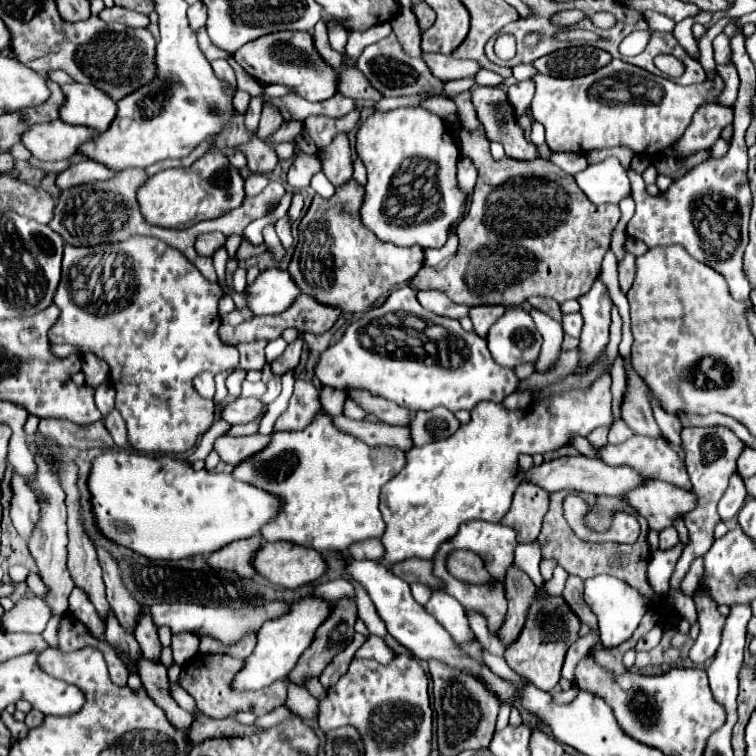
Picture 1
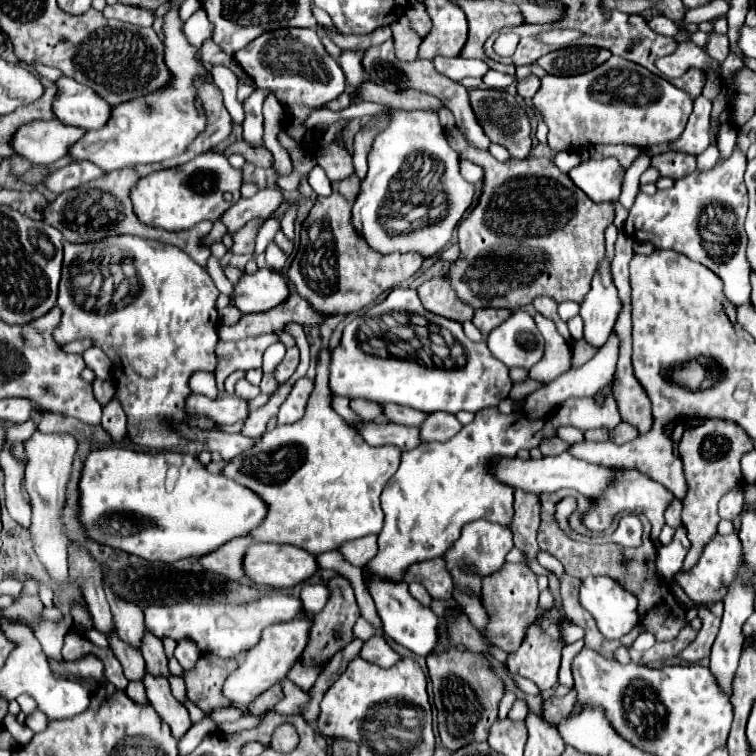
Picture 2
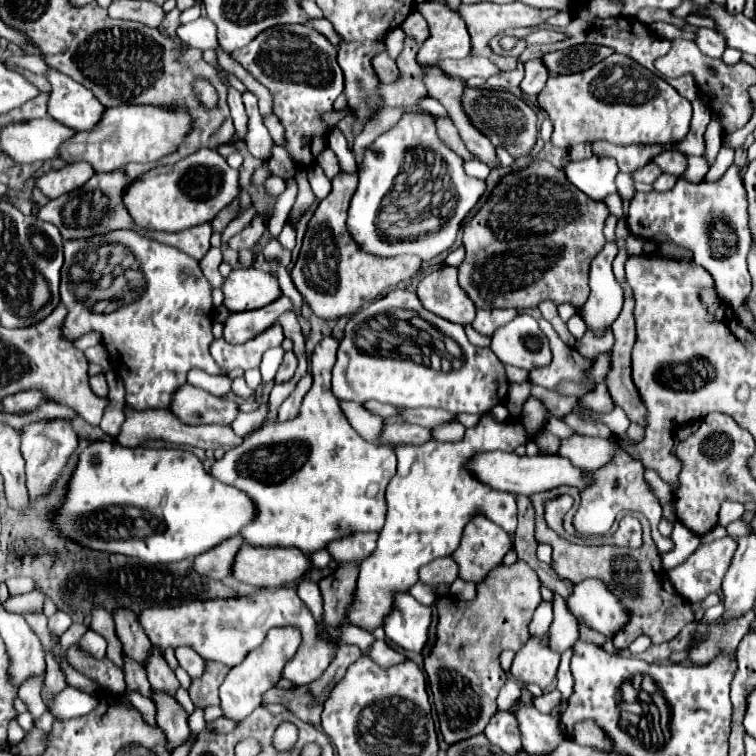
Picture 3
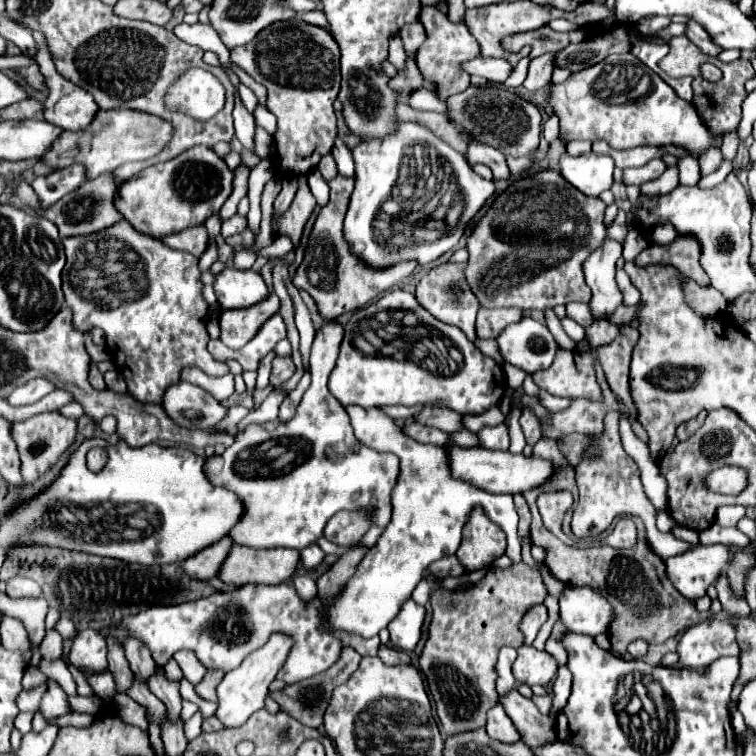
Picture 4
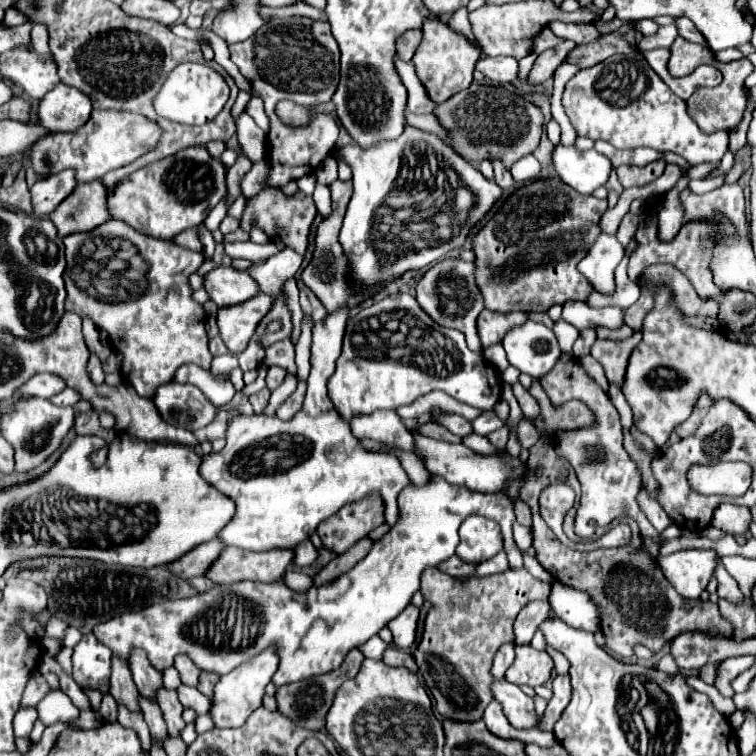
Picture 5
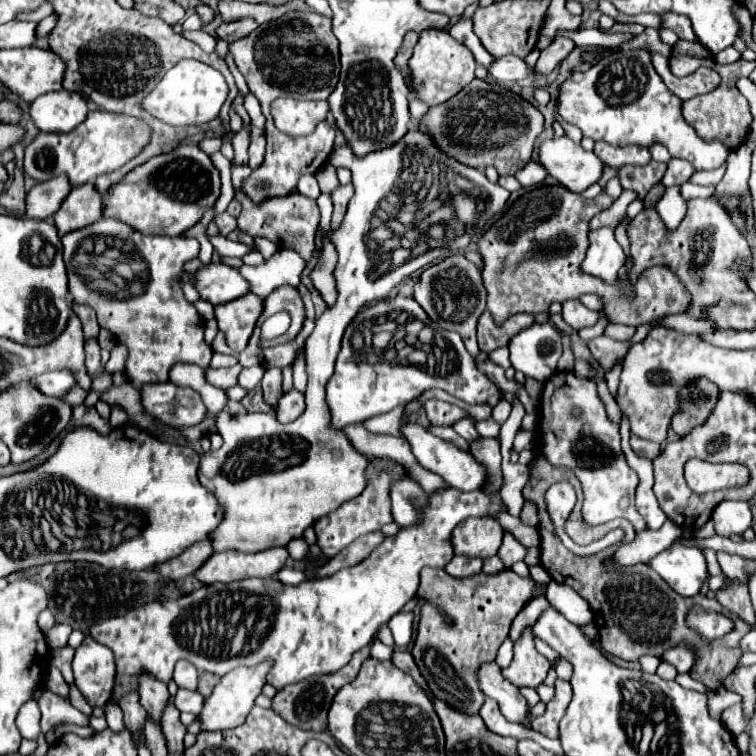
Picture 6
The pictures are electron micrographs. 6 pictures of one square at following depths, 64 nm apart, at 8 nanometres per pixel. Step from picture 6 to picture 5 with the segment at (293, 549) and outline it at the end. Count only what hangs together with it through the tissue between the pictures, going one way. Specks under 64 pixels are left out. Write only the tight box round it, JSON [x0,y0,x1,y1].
[294,540,318,568]

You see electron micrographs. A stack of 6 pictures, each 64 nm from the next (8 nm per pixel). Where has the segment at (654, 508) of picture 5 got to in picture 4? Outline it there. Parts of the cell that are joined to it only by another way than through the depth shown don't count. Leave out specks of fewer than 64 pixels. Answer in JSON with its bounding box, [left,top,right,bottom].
[656,510,674,532]

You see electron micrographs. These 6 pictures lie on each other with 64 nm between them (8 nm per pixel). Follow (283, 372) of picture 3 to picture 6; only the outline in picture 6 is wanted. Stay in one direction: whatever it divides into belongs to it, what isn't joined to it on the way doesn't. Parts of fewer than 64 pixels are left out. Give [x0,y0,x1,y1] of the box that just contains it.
[262,368,282,408]

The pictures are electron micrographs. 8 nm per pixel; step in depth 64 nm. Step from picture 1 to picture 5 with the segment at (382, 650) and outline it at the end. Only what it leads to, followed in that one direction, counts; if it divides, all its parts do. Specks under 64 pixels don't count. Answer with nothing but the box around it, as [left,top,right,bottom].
[382,646,416,670]

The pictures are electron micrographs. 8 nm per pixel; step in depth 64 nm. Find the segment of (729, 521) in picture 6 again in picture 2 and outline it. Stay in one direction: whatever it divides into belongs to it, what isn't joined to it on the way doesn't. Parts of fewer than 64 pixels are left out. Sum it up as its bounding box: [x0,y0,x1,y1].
[718,488,744,520]

